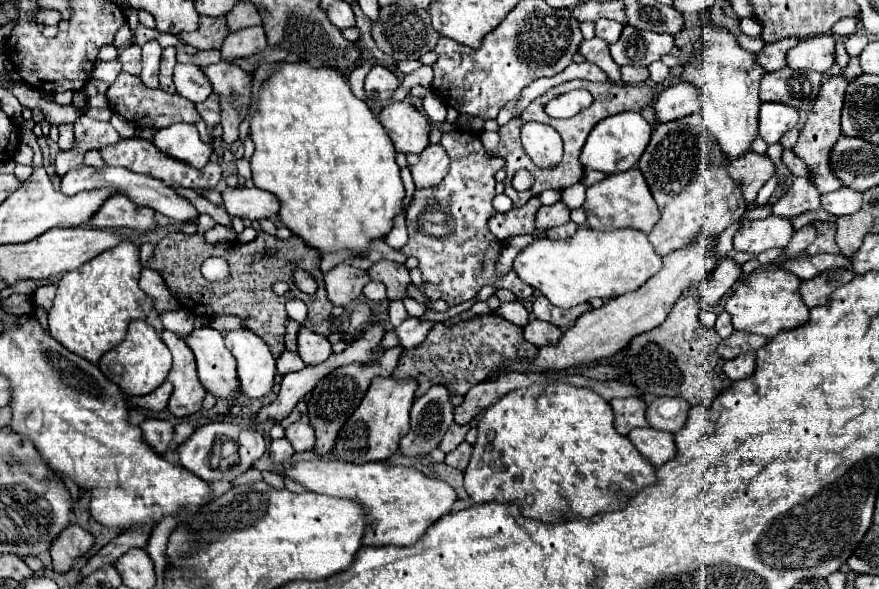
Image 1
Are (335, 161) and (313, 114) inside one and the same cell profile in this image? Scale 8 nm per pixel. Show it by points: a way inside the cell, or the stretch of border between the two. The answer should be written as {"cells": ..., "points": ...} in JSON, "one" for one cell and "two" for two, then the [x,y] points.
{"cells":"one","points":[[328,155],[335,128]]}

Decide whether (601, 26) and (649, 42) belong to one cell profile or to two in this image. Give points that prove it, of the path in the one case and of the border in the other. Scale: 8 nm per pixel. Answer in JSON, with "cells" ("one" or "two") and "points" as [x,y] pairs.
{"cells":"two","points":[[608,44],[616,43],[619,40],[619,37],[621,36],[621,33],[623,32],[625,25]]}

